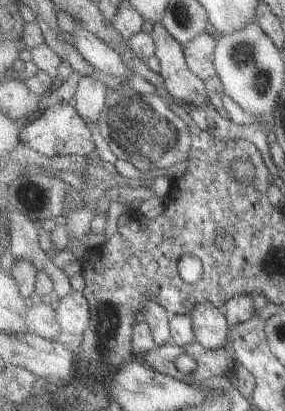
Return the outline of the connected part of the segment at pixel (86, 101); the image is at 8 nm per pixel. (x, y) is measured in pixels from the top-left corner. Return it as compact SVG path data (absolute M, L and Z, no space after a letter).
M84 76L77 85L77 90L72 99L75 108L85 121L98 123L111 89L94 77Z

